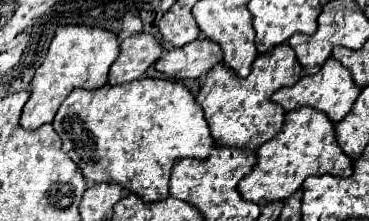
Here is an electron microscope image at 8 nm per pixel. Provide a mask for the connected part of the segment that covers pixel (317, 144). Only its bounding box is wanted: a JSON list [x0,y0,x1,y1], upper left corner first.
[237,107,353,205]

